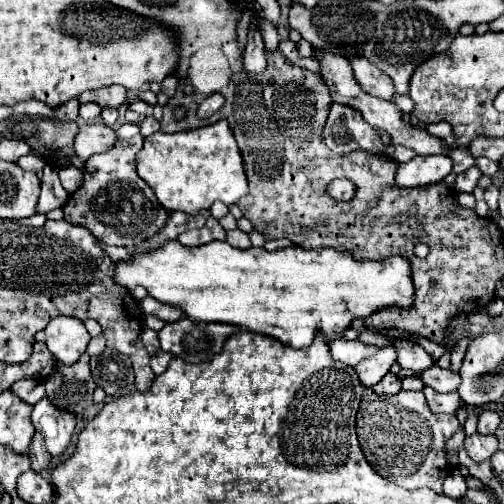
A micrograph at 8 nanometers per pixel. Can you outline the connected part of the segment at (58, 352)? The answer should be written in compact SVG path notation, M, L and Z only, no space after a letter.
M56 317L46 327L46 347L62 365L74 365L86 351L90 335L76 317Z

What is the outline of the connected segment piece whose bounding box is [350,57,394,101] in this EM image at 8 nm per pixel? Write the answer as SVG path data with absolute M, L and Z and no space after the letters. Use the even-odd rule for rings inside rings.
M352 57L350 65L354 69L354 77L356 77L358 85L368 95L392 101L392 97L394 97L394 85L392 85L392 79L384 71L376 69L376 65L368 63L364 57Z

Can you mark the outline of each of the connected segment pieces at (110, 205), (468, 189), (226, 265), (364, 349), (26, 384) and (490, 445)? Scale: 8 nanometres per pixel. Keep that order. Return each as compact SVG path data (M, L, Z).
M142 135L132 139L120 139L110 151L92 155L86 161L84 183L70 195L64 205L64 219L90 229L96 239L106 245L120 245L132 249L140 241L150 239L168 221L168 211L156 201L152 189L136 173L136 153L142 149Z
M474 165L474 167L470 167L468 171L464 171L464 173L460 173L458 177L456 177L456 189L458 191L464 191L464 193L472 193L474 191L474 187L476 187L476 183L478 183L478 179L480 179L480 169Z
M168 241L160 249L148 253L134 253L134 261L118 263L116 281L128 289L138 285L146 287L154 299L180 307L192 321L218 321L230 323L238 329L270 335L284 345L302 349L312 345L314 337L322 333L326 339L344 335L354 319L366 319L382 309L408 309L414 301L414 285L410 261L400 255L390 255L382 261L358 261L350 251L324 249L236 249L226 241L214 241L200 247L184 247L178 241Z
M332 339L328 341L330 353L334 361L340 361L344 365L358 365L362 359L372 357L378 349L374 345L364 345L360 341L348 341L348 339Z
M16 381L12 385L12 391L22 399L22 401L28 401L30 405L36 405L36 401L40 401L46 391L44 391L44 385L40 381Z
M472 435L466 437L464 447L470 455L472 461L482 463L482 461L490 461L490 457L498 451L498 439L494 435Z

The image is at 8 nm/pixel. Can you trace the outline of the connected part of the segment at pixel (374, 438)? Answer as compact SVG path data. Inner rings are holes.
M366 389L356 415L356 433L362 453L378 475L406 489L428 487L436 493L442 493L442 481L450 471L444 443L458 431L458 427L460 423L456 415L432 413L424 393L412 391L378 397L372 389Z

